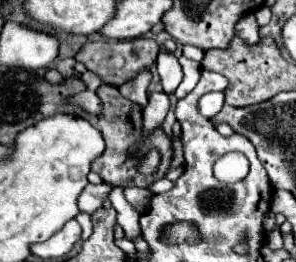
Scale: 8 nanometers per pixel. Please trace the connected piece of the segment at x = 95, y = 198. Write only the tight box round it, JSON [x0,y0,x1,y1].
[78,182,112,214]

